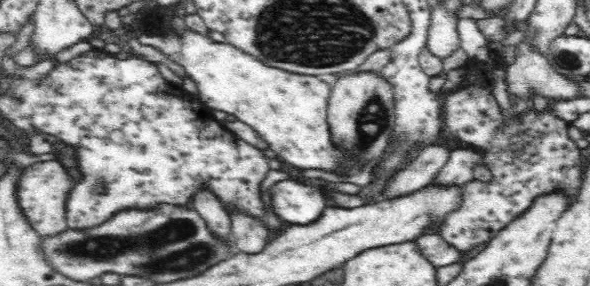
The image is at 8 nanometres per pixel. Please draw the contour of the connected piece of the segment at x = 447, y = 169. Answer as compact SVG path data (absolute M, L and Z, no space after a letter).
M470 148L454 150L448 164L441 169L441 174L432 183L464 185L473 179L474 170L483 165L483 156L478 152L472 152Z

